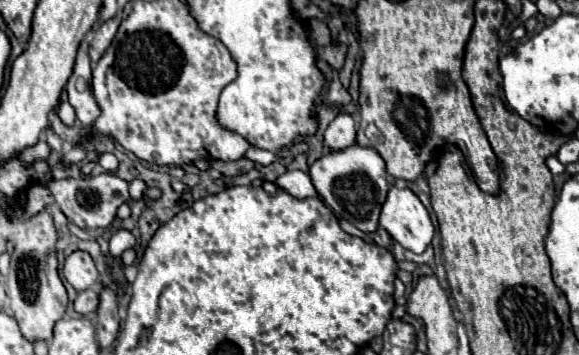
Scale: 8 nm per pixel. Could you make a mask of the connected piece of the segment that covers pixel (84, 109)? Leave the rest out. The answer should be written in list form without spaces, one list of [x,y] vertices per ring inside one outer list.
[[[82,40],[80,48],[78,48],[78,56],[76,56],[76,64],[74,64],[74,72],[66,84],[66,92],[68,92],[68,100],[76,110],[78,120],[84,126],[90,126],[96,116],[100,114],[98,104],[92,96],[92,68],[90,68],[90,56],[88,56],[88,42]]]

